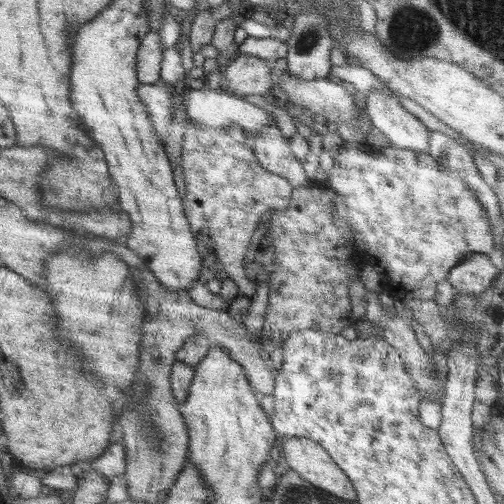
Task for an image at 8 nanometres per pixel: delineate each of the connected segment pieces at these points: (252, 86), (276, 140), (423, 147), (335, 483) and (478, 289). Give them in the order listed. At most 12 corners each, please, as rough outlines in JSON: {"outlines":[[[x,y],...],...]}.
{"outlines":[[[239,53],[220,69],[221,87],[241,96],[266,94],[271,63]],[[277,124],[250,147],[262,168],[293,189],[310,183]],[[375,88],[365,112],[392,146],[429,154],[428,128]],[[305,436],[280,441],[298,476],[356,500],[352,481],[324,447]],[[486,254],[466,256],[447,281],[462,295],[493,289],[499,271]]]}

